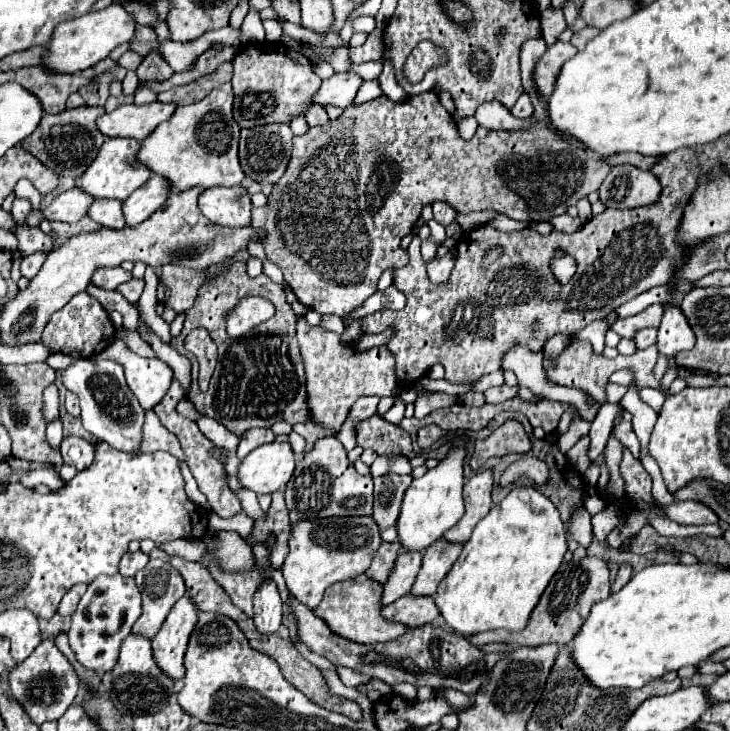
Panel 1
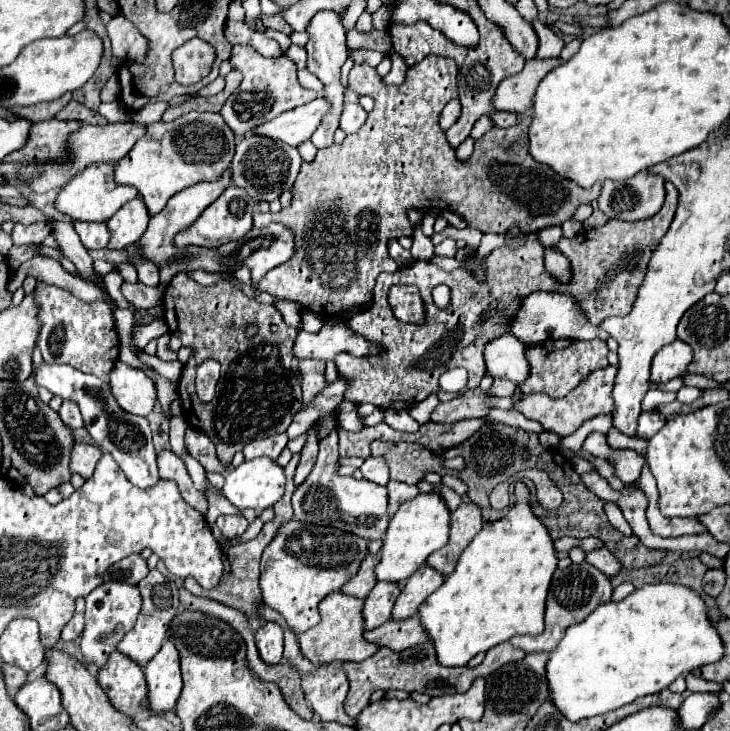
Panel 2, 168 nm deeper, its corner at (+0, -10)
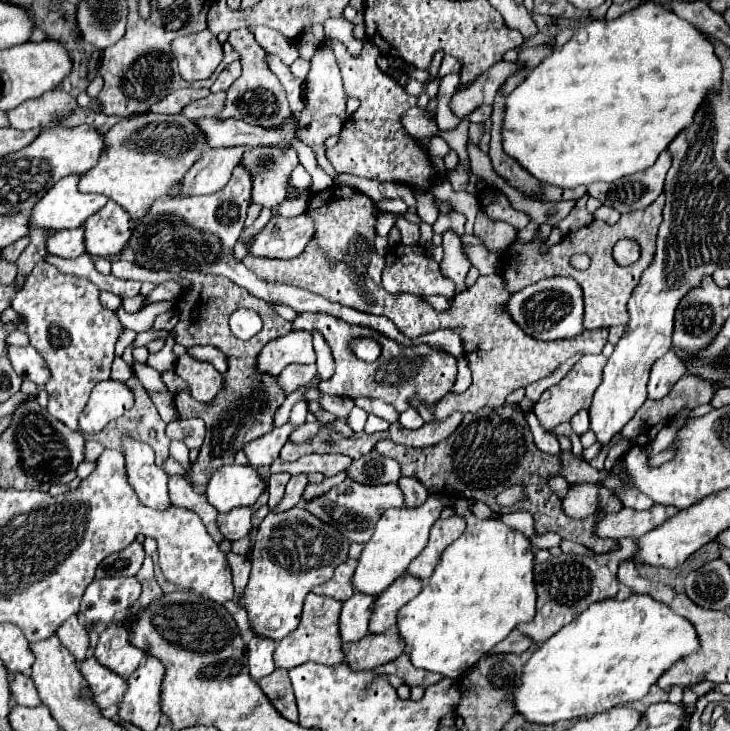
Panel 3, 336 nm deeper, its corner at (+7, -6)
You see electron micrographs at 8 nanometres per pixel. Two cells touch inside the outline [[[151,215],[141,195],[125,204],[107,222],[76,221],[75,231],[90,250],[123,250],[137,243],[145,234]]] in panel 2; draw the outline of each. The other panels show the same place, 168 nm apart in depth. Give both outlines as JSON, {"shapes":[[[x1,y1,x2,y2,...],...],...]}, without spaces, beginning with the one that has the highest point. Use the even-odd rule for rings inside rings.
{"shapes":[[[137,195,107,220,111,240,106,248,120,251,136,244,147,231,150,217,142,196]],[[76,221,74,223,73,227,77,231,83,247,88,251,101,250,110,244,111,234,106,222]]]}

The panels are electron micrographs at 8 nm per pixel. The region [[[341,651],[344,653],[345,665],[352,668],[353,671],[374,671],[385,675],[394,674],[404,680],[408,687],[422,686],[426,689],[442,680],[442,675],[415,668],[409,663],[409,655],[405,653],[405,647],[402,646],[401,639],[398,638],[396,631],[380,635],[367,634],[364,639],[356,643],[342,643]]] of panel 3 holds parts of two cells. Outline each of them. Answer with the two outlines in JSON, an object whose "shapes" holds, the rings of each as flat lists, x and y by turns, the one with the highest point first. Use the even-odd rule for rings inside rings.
{"shapes":[[[396,631,380,635,367,634,356,643,342,643,344,663,353,671,373,671,405,653]],[[406,653,400,655,396,660,388,662,388,664,374,668,373,671,385,675,394,674,399,676,399,678,405,681,408,687,422,686,422,688,426,689,428,686,432,686,432,684,436,684,436,682,442,680,442,675,413,667,409,663,409,655]]]}

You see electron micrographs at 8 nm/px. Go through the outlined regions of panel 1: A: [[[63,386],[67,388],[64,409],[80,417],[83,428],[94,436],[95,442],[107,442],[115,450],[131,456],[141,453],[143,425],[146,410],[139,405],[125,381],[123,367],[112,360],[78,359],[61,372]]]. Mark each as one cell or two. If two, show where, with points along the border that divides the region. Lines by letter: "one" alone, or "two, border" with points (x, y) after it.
A: two, border (68, 391), (70, 390), (79, 400), (80, 416)

